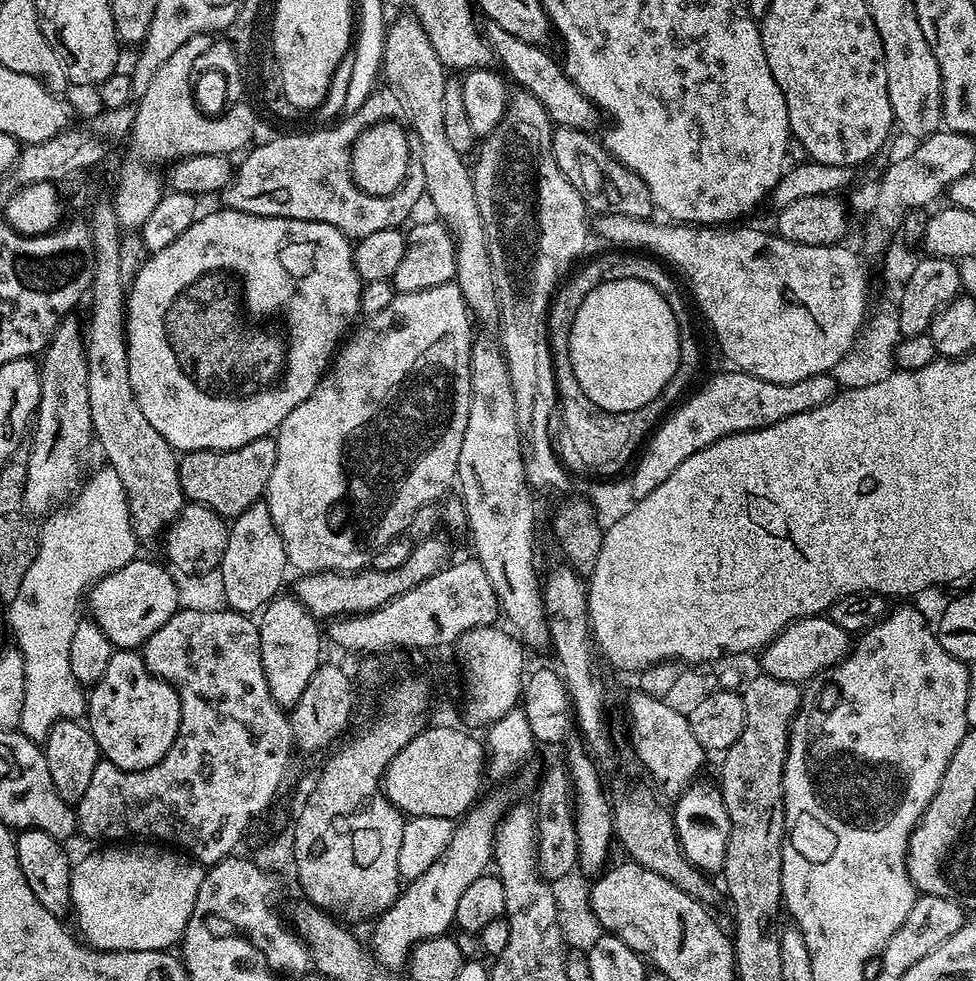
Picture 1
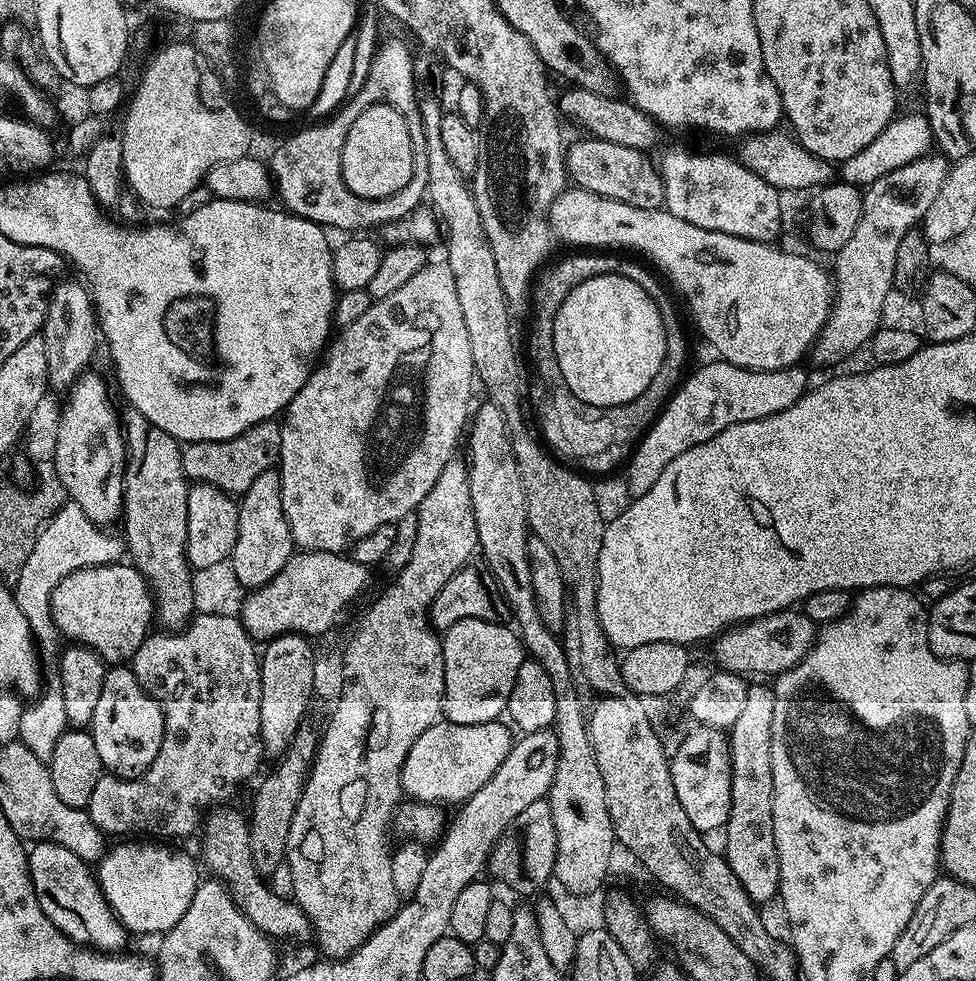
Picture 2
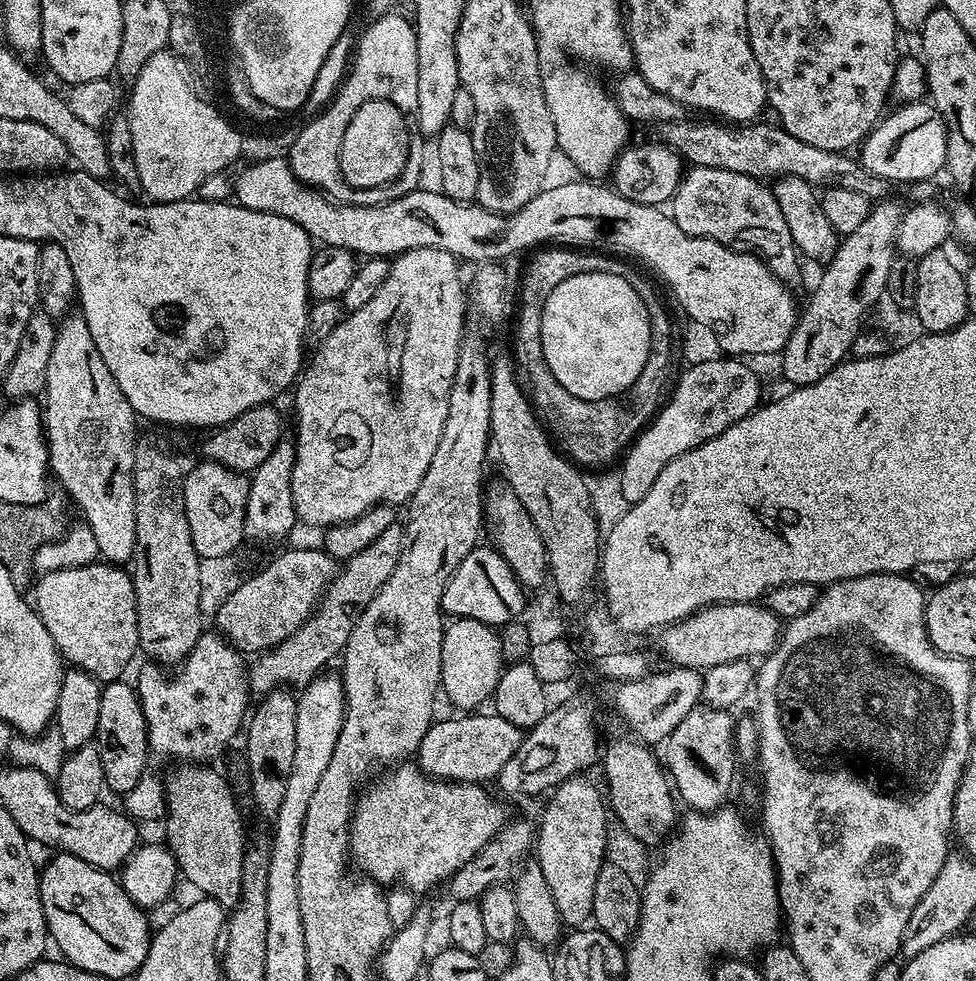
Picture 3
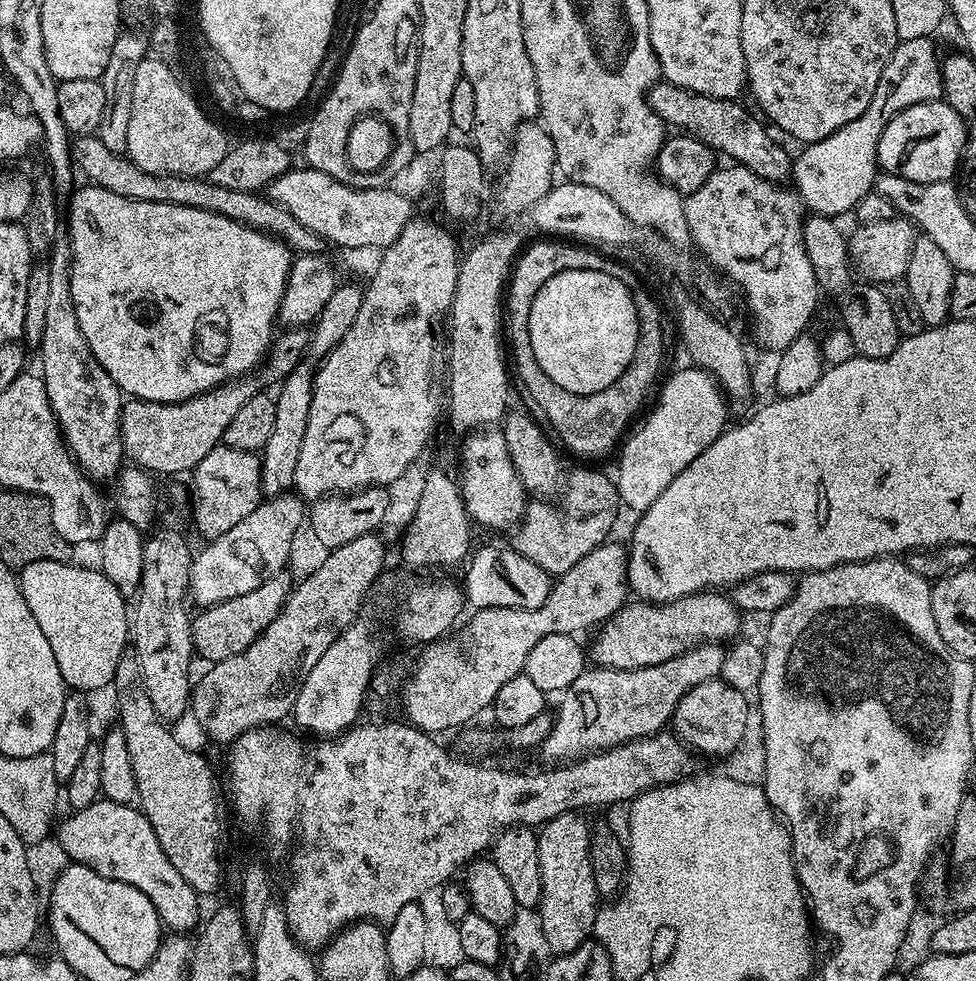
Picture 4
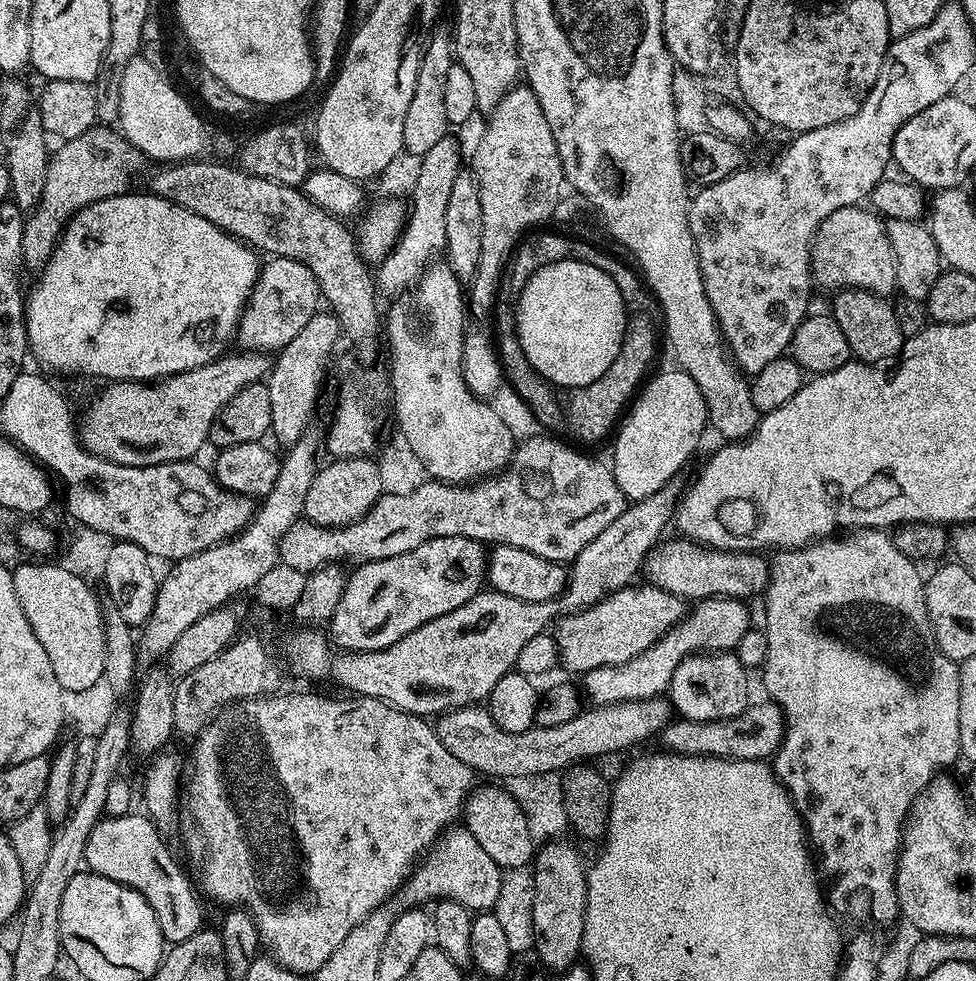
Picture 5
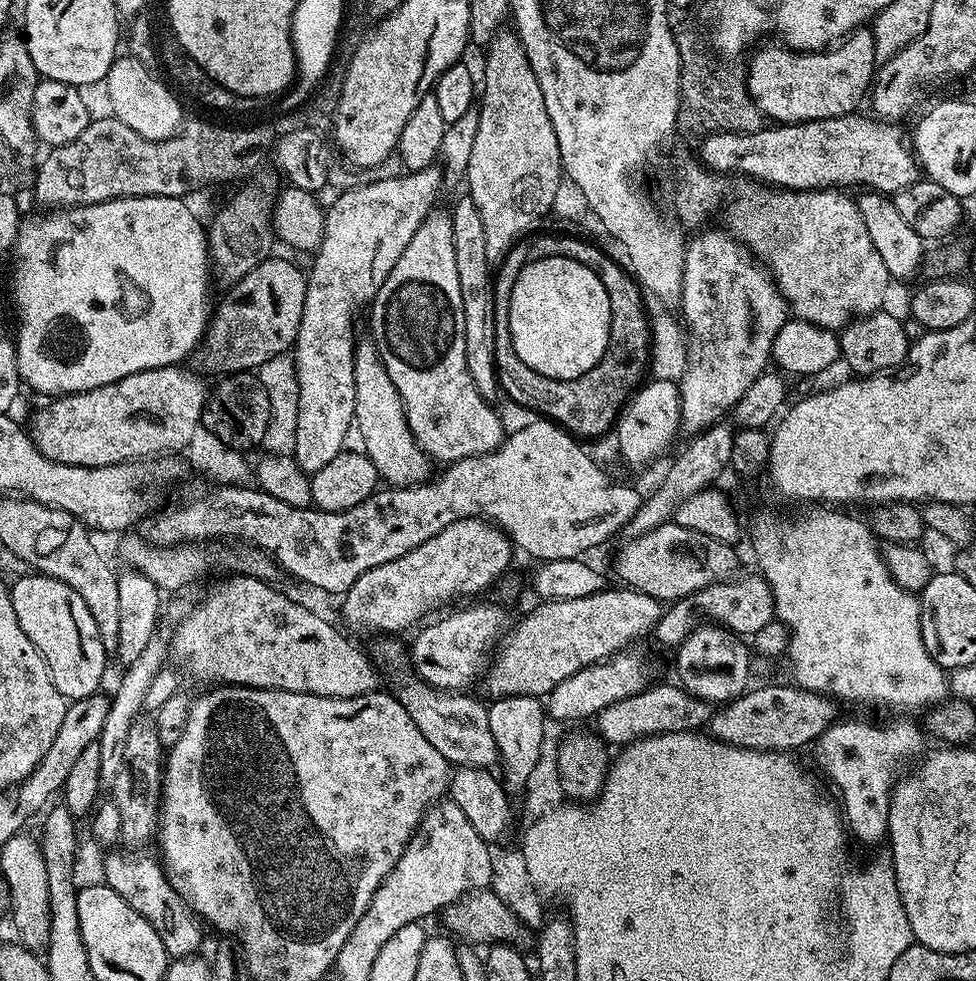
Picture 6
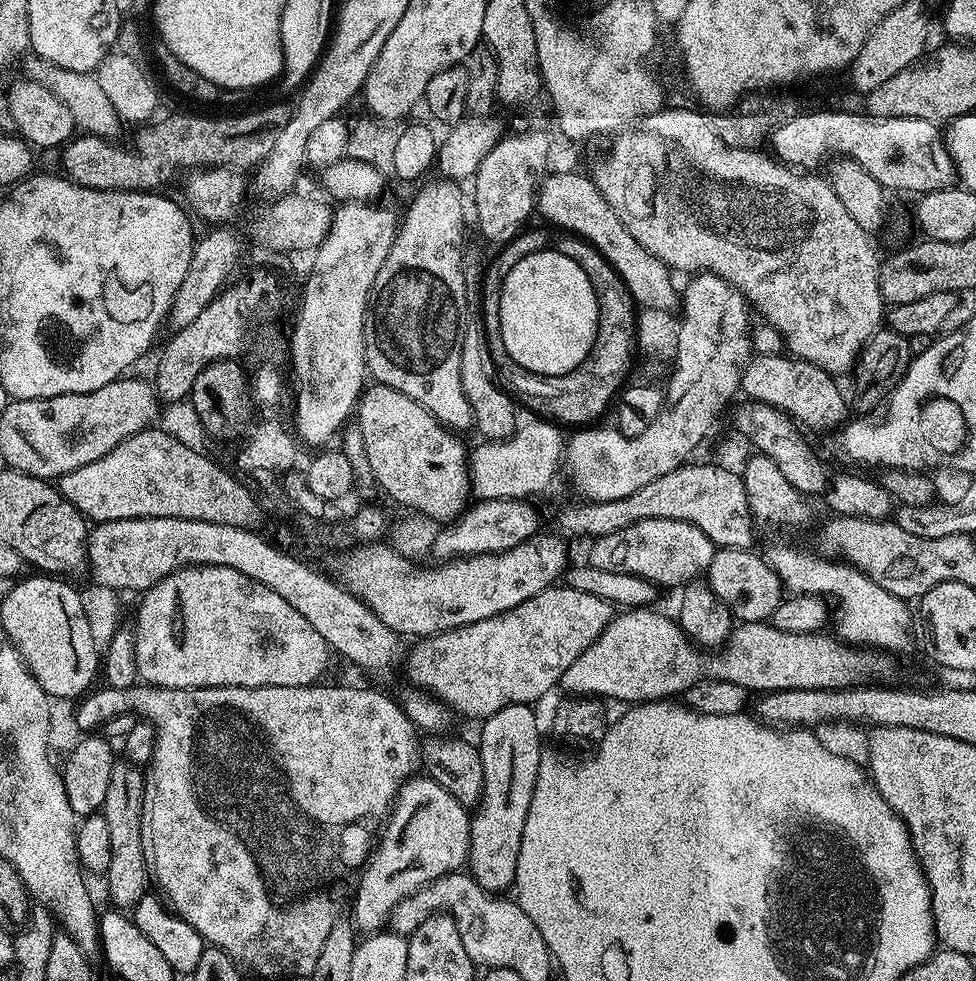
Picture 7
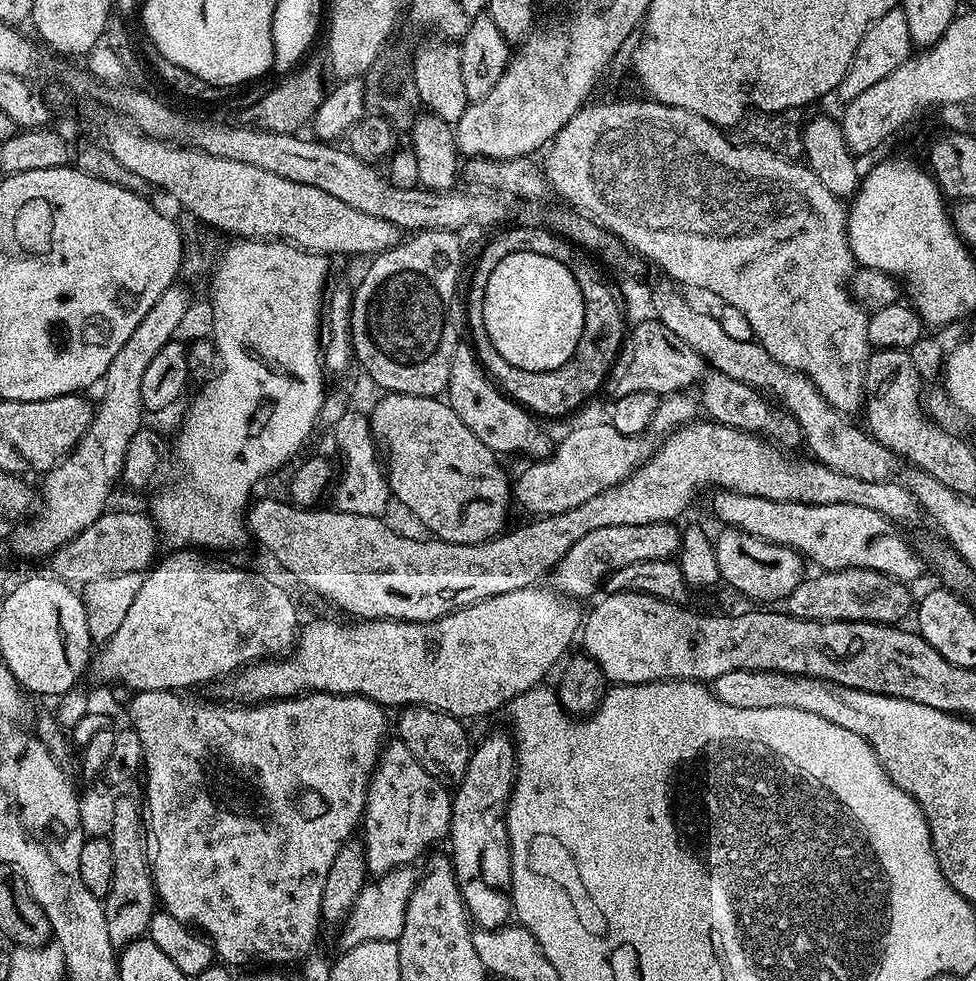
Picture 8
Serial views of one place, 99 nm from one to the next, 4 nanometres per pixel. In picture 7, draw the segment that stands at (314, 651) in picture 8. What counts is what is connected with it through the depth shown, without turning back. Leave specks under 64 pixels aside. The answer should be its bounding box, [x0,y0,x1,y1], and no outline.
[406,586,613,722]

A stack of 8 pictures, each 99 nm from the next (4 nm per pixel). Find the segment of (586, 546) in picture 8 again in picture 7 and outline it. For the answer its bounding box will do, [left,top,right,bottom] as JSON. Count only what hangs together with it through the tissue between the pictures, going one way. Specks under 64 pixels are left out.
[586,518,718,588]

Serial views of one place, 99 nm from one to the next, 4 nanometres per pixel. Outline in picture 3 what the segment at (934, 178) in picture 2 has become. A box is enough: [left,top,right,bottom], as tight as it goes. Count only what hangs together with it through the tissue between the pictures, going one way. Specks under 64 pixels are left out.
[779,203,905,385]

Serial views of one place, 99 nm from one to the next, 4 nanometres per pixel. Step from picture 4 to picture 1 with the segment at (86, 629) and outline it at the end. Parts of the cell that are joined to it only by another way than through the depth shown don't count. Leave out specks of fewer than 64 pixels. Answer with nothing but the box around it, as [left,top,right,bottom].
[86,559,180,649]

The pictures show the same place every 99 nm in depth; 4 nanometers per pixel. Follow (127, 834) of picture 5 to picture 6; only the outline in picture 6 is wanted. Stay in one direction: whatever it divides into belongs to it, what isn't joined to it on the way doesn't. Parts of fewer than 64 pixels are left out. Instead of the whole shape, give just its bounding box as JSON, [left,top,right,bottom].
[103,850,205,958]

